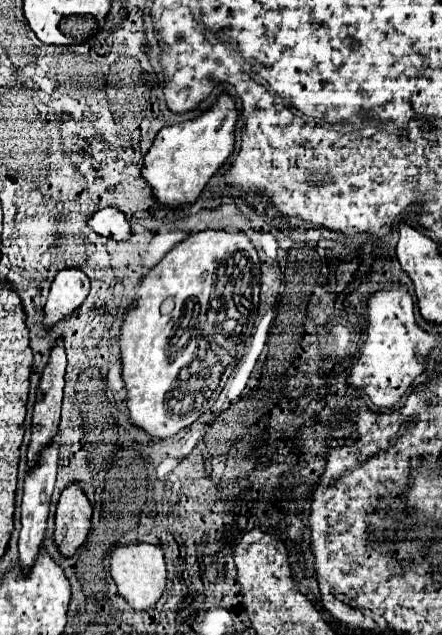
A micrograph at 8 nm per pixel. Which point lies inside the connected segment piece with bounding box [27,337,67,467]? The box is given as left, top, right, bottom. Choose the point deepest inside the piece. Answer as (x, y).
(46, 415)

